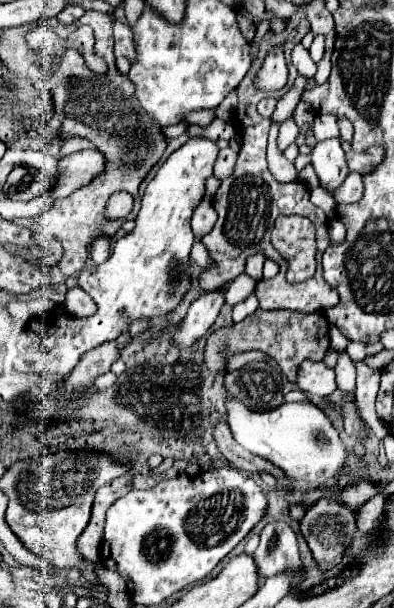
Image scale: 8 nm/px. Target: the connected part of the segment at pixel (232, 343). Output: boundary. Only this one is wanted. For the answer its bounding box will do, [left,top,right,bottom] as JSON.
[205,309,329,383]

